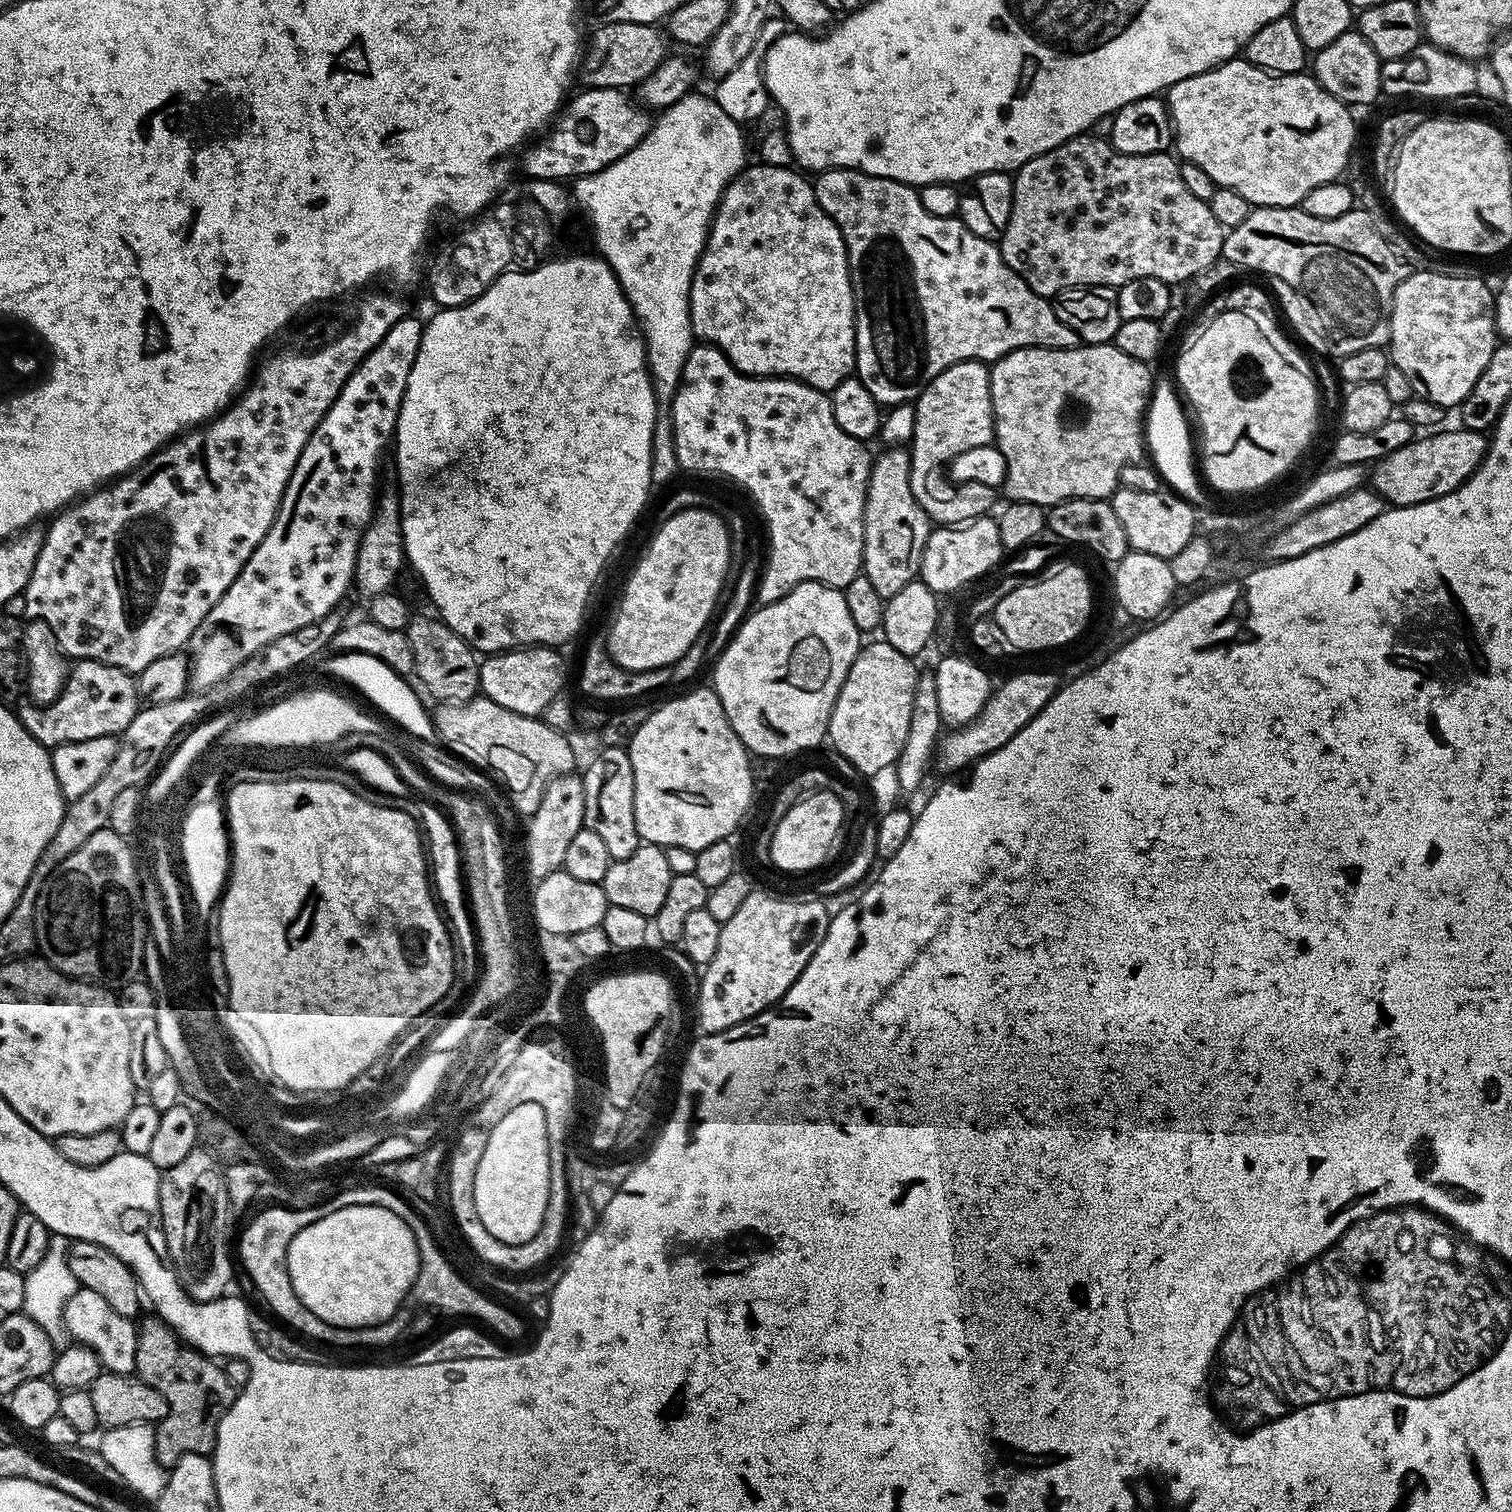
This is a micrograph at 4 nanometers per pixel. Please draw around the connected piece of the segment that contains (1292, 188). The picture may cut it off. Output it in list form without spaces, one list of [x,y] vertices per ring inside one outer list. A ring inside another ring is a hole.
[[[1237,58],[1228,60],[1225,64],[1219,64],[1202,74],[1194,74],[1190,78],[1182,78],[1182,82],[1174,82],[1166,90],[1166,103],[1168,113],[1172,119],[1172,135],[1174,137],[1174,152],[1183,163],[1199,166],[1214,178],[1217,188],[1229,188],[1238,190],[1242,198],[1246,198],[1249,205],[1261,208],[1295,208],[1303,205],[1306,194],[1314,190],[1314,186],[1333,183],[1336,176],[1348,164],[1352,156],[1352,147],[1356,144],[1356,120],[1352,117],[1353,109],[1343,104],[1338,98],[1334,98],[1325,88],[1317,82],[1311,74],[1297,74],[1294,76],[1277,76],[1258,66],[1254,66],[1249,60]]]

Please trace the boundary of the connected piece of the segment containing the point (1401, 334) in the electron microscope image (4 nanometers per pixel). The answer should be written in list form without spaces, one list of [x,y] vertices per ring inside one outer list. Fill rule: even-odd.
[[[1409,271],[1408,276],[1396,287],[1396,293],[1392,295],[1392,317],[1390,318],[1390,330],[1392,338],[1390,341],[1390,360],[1395,368],[1402,370],[1406,378],[1410,378],[1410,386],[1417,397],[1436,403],[1438,407],[1447,410],[1455,409],[1474,390],[1474,382],[1478,382],[1478,374],[1486,370],[1490,358],[1494,354],[1498,343],[1498,333],[1496,331],[1496,298],[1493,289],[1488,289],[1488,284],[1484,280],[1479,280],[1476,276],[1451,276],[1448,272],[1415,272]]]

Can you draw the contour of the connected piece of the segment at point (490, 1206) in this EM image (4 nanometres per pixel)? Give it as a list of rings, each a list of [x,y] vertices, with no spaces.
[[[522,1100],[511,1107],[493,1128],[487,1129],[488,1141],[474,1174],[474,1206],[482,1226],[486,1226],[498,1242],[521,1244],[530,1242],[530,1238],[538,1234],[538,1226],[542,1226],[546,1214],[550,1154],[542,1106],[533,1100]]]

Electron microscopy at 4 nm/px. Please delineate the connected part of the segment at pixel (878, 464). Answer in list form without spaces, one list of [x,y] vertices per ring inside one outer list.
[[[888,446],[872,462],[864,503],[864,567],[862,575],[886,598],[920,575],[920,563],[928,541],[930,521],[914,498],[910,486],[912,458],[904,446]]]

